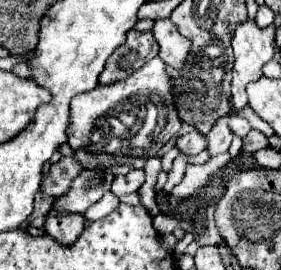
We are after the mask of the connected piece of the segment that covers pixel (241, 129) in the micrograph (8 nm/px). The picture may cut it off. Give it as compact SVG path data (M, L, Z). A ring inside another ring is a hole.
M234 114L231 115L229 125L234 135L238 135L238 137L246 137L246 135L248 135L248 131L252 129L252 125L248 123L248 119L242 119L242 117Z

